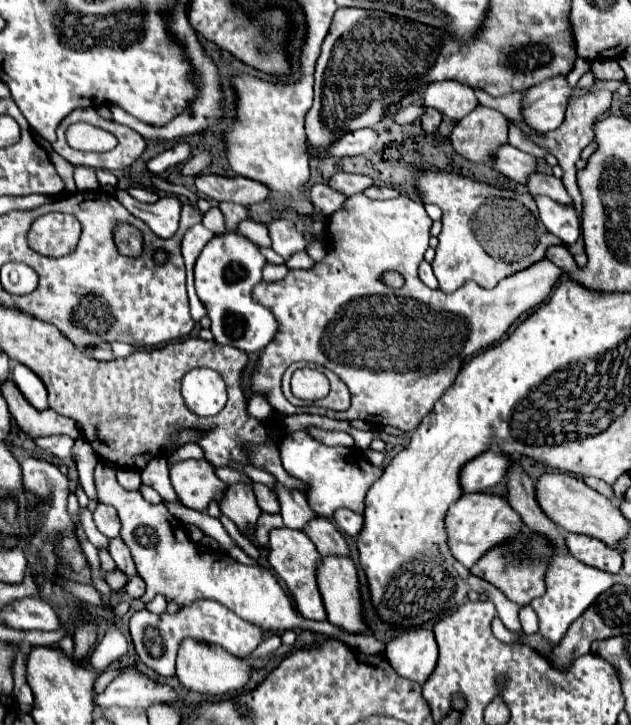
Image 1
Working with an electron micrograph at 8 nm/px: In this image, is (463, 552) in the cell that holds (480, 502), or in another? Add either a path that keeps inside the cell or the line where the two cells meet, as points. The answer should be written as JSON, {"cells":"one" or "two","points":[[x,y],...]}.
{"cells":"one","points":[[478,548]]}

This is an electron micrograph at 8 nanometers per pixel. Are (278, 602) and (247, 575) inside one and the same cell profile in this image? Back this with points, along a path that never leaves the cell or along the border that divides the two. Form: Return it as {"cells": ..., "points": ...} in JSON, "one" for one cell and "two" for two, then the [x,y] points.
{"cells":"one","points":[[259,595]]}

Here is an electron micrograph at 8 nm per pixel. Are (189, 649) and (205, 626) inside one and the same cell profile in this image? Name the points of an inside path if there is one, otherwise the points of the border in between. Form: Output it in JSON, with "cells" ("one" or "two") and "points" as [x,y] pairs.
{"cells":"two","points":[[176,660],[180,644],[187,639],[194,639],[206,644],[222,647],[226,652],[236,656],[236,658],[244,659]]}

